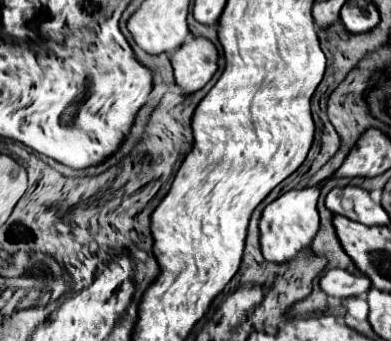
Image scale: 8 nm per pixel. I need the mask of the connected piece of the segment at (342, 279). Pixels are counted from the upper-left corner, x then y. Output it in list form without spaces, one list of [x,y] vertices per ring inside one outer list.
[[[335,268],[321,278],[321,288],[333,298],[349,298],[349,296],[365,294],[371,288],[371,280],[363,274],[355,276],[347,270]]]

